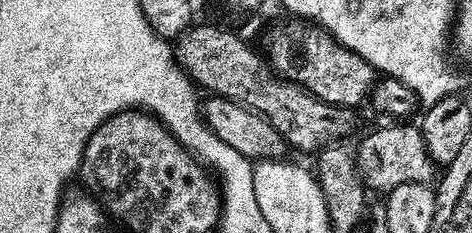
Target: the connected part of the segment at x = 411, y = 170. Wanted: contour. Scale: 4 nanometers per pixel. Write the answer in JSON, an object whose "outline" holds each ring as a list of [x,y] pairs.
{"outline":[[[388,124],[385,130],[374,131],[361,144],[360,150],[358,148],[355,151],[360,181],[369,191],[381,190],[384,196],[388,196],[394,190],[401,190],[403,186],[427,187],[428,181],[437,177],[438,166],[427,151],[424,134],[415,125],[408,125],[412,124]]]}

